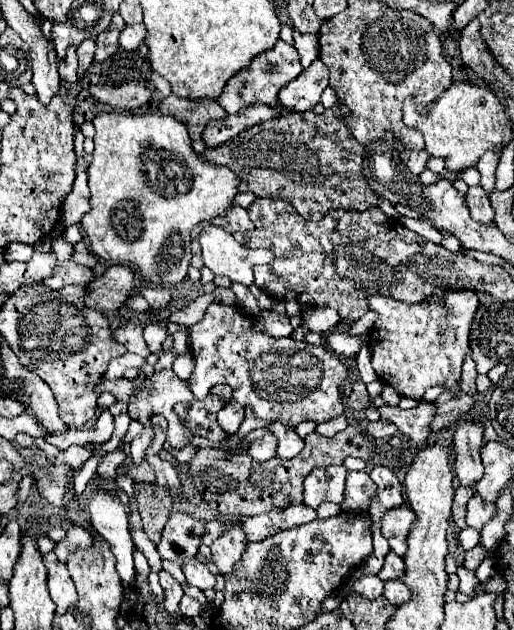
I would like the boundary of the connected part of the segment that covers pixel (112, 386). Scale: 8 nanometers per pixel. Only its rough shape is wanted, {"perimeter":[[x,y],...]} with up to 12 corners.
{"perimeter":[[102,378],[94,389],[99,397],[110,392],[115,398],[116,412],[124,412],[130,394],[138,394],[130,380]]}

